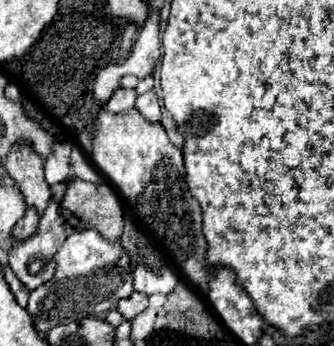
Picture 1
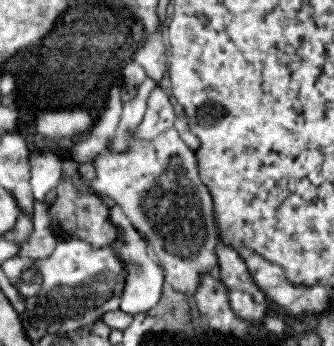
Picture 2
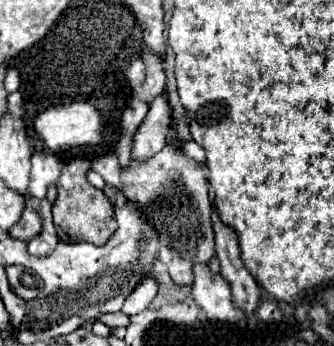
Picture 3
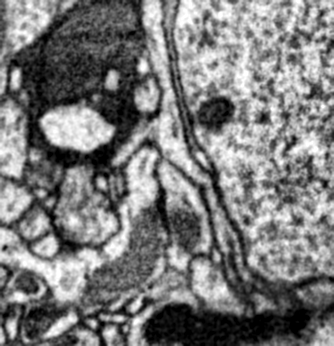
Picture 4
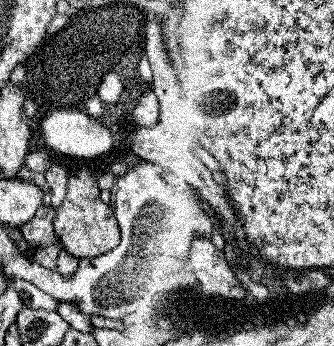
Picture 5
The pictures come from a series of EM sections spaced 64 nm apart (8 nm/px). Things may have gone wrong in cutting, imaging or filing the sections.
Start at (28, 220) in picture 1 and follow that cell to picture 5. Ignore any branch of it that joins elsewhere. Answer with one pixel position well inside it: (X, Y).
(39, 233)

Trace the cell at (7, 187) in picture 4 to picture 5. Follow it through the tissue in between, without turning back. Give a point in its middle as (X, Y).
(12, 203)

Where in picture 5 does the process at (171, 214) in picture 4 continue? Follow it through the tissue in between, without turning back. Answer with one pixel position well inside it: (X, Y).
(192, 223)

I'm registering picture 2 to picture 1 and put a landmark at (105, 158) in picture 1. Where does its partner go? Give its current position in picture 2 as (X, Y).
(117, 147)

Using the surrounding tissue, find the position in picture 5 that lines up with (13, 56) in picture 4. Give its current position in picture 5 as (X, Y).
(12, 64)

